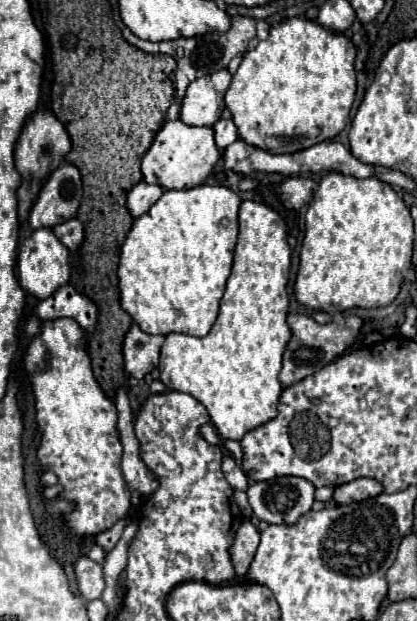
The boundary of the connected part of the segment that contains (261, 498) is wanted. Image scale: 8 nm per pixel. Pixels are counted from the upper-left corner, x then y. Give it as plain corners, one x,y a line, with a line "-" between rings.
276,477
274,481
260,481
260,483
250,485
250,489
246,493
250,497
254,515
260,521
276,523
276,525
296,523
300,519
300,515
310,511
312,503
314,503
314,485
310,485
310,481
306,481
302,477

